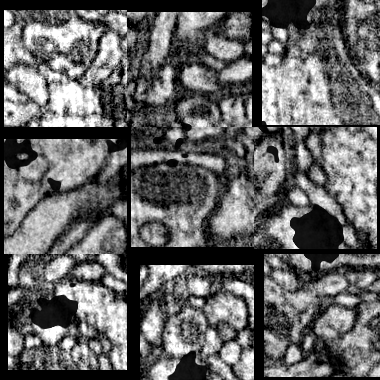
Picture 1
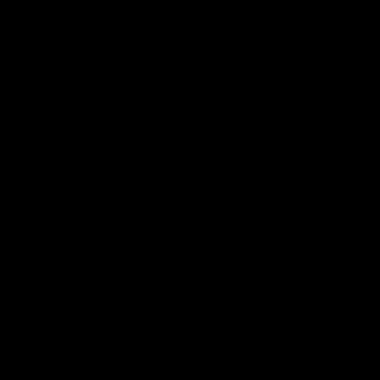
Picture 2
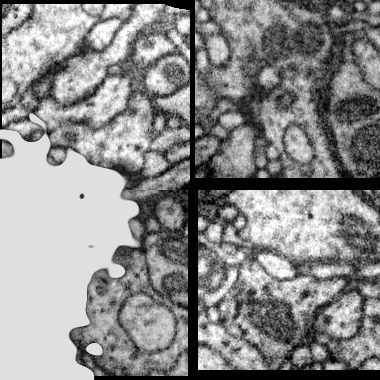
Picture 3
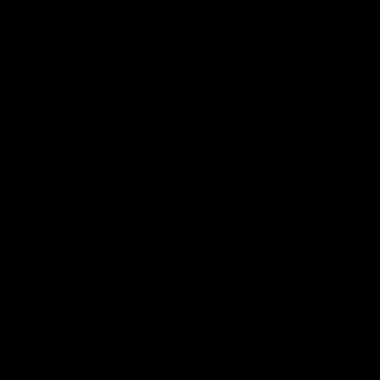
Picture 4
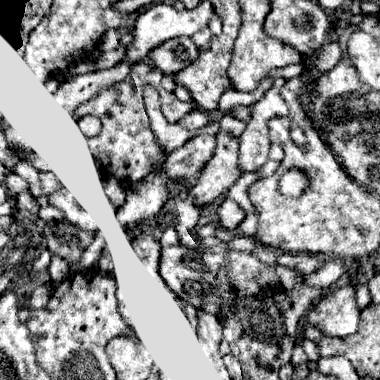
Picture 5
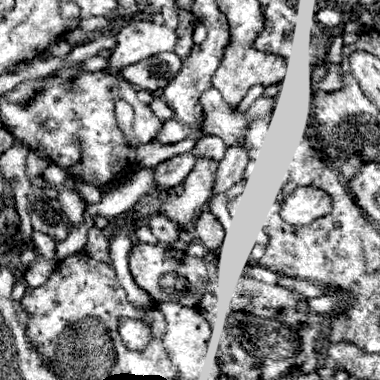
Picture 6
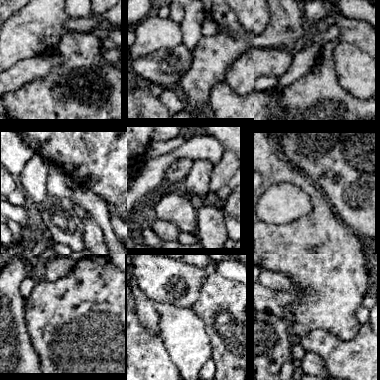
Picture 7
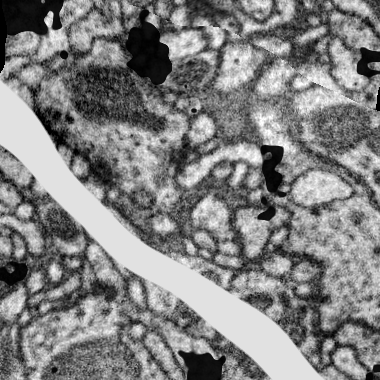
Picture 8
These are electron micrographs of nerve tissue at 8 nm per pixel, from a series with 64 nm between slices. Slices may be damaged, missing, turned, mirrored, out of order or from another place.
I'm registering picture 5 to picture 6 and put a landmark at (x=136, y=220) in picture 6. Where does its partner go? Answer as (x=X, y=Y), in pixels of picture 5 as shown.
(x=163, y=228)

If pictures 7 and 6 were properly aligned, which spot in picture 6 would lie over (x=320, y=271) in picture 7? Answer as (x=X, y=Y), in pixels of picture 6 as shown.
(x=345, y=279)

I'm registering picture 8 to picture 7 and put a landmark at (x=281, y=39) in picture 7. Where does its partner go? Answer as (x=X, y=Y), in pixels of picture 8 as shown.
(x=282, y=28)

